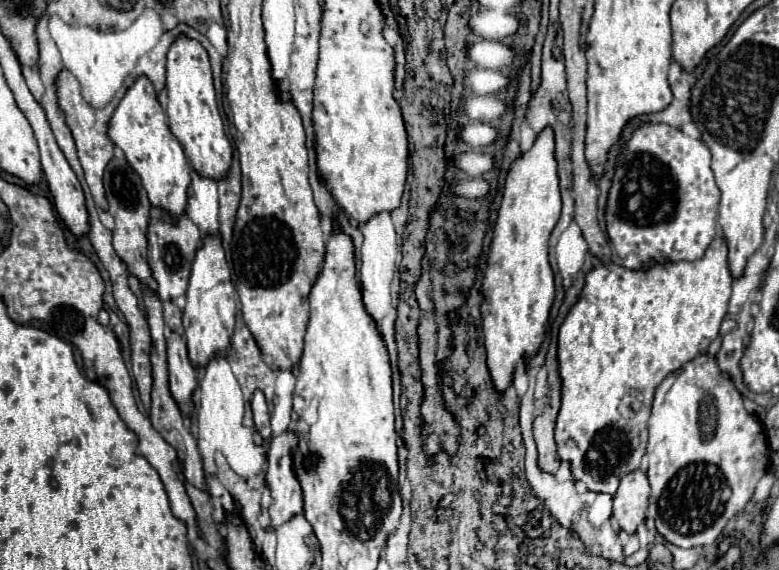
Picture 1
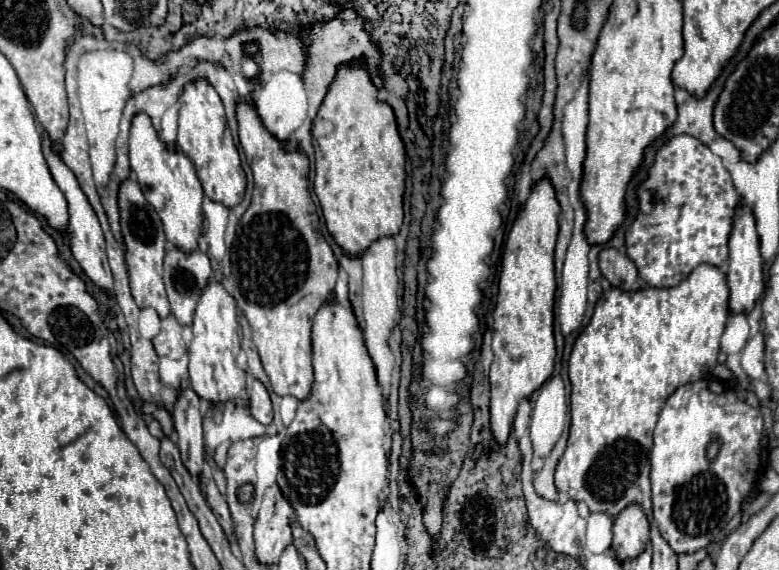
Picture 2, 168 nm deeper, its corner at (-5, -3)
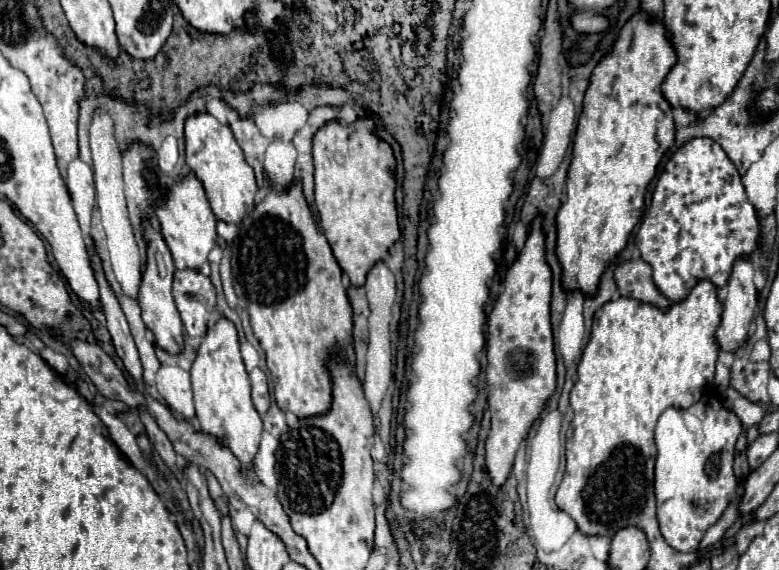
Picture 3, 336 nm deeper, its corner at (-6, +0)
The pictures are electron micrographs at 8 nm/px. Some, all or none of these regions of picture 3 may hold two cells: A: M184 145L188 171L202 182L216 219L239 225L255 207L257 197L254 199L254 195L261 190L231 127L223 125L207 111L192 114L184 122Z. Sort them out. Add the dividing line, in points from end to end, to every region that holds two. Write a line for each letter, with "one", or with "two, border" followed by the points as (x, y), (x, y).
A: one

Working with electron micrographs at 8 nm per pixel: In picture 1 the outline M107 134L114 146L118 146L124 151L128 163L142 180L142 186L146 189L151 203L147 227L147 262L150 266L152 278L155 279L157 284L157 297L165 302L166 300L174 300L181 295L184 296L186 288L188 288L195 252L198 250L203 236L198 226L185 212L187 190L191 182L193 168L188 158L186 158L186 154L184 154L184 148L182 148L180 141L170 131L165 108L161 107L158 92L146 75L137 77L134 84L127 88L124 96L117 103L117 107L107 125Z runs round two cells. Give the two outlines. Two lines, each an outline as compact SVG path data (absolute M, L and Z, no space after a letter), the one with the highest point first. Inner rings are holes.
M146 75L137 77L117 103L107 125L107 134L114 146L124 151L128 163L138 173L151 206L167 209L172 218L185 212L193 168L180 141L170 131L165 108L161 107L158 92Z
M158 206L150 207L147 227L147 262L152 278L157 284L157 297L161 301L174 300L185 295L195 252L202 242L202 236L202 232L190 219L188 213L183 212L177 218L172 218L167 209Z

